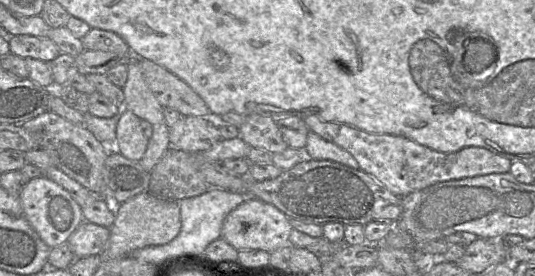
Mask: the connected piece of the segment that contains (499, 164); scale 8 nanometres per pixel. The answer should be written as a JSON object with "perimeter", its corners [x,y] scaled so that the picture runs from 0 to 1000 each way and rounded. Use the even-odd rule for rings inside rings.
{"perimeter":[[[589,417],[572,420],[568,438],[579,475],[650,547],[665,576],[677,620],[750,717],[819,659],[918,627],[946,627],[957,594],[950,576],[903,533],[879,529],[854,551],[830,554],[753,493],[690,482],[654,453],[609,442]]]}

